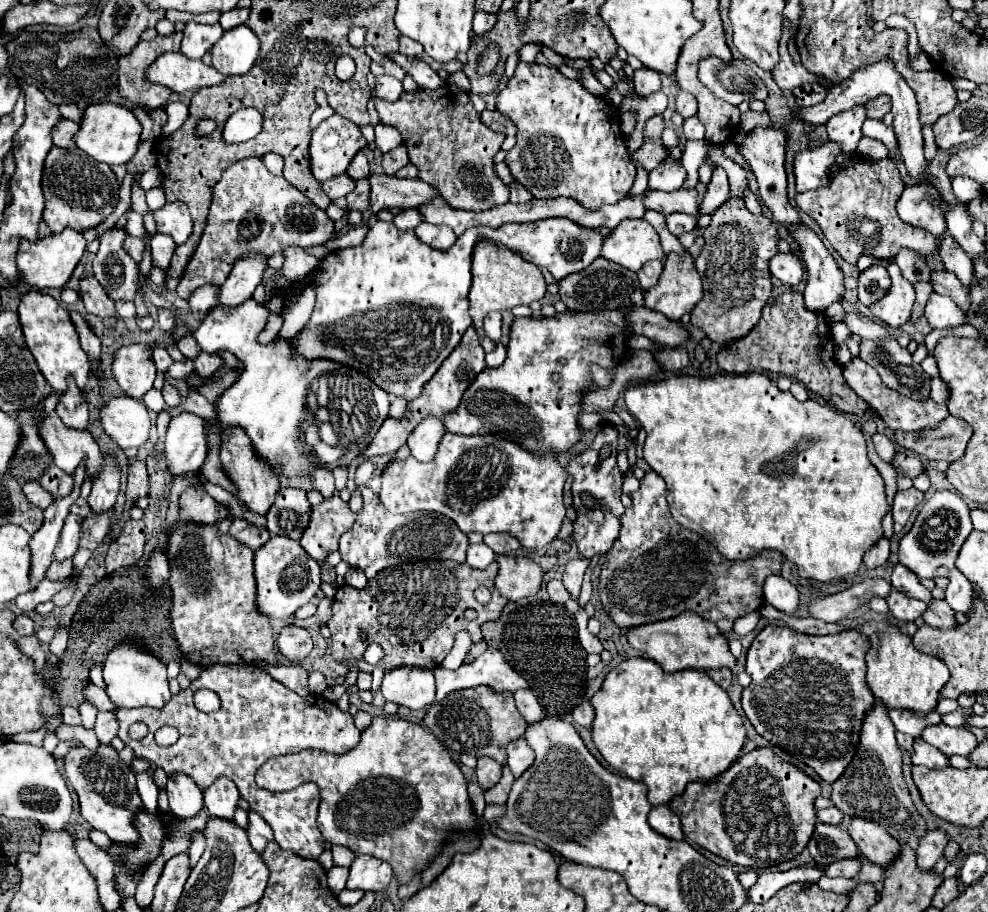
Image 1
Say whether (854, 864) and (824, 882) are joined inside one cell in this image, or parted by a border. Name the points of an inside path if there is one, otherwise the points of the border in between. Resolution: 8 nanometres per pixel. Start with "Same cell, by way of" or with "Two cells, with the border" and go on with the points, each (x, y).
Two cells, with the border (825, 875), (828, 876), (828, 878), (842, 877), (849, 879), (857, 879)

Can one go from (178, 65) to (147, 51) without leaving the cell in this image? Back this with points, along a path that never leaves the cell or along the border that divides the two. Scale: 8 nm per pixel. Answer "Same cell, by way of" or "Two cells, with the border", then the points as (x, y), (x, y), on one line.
Two cells, with the border (171, 93), (168, 88), (163, 86), (148, 84), (148, 81), (145, 81), (145, 73), (150, 64), (155, 62), (162, 54), (180, 51)

